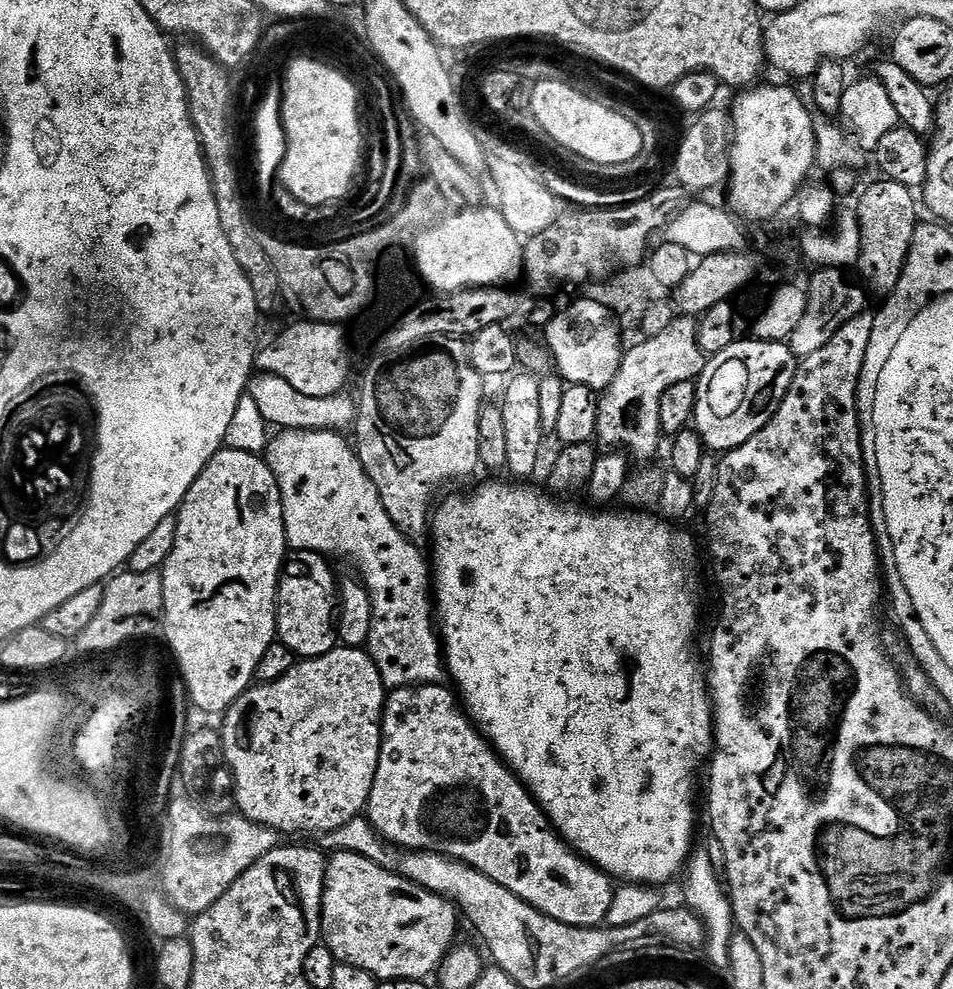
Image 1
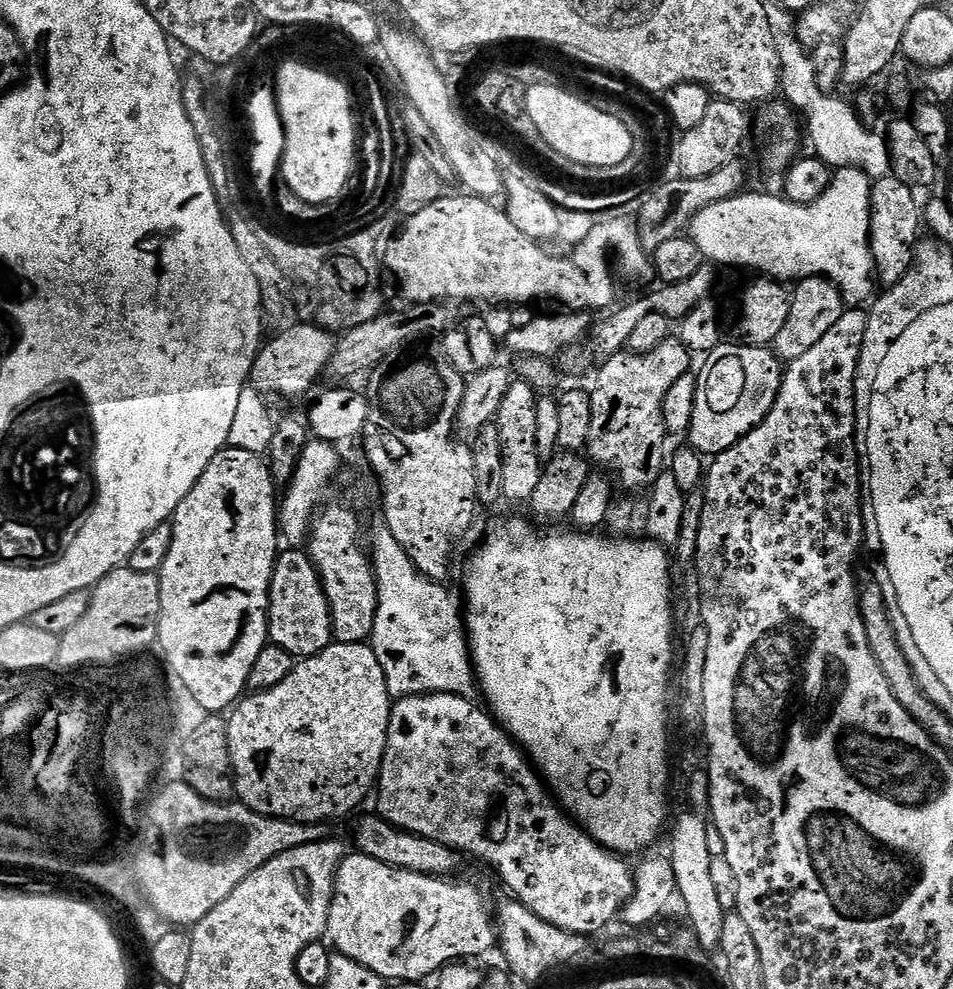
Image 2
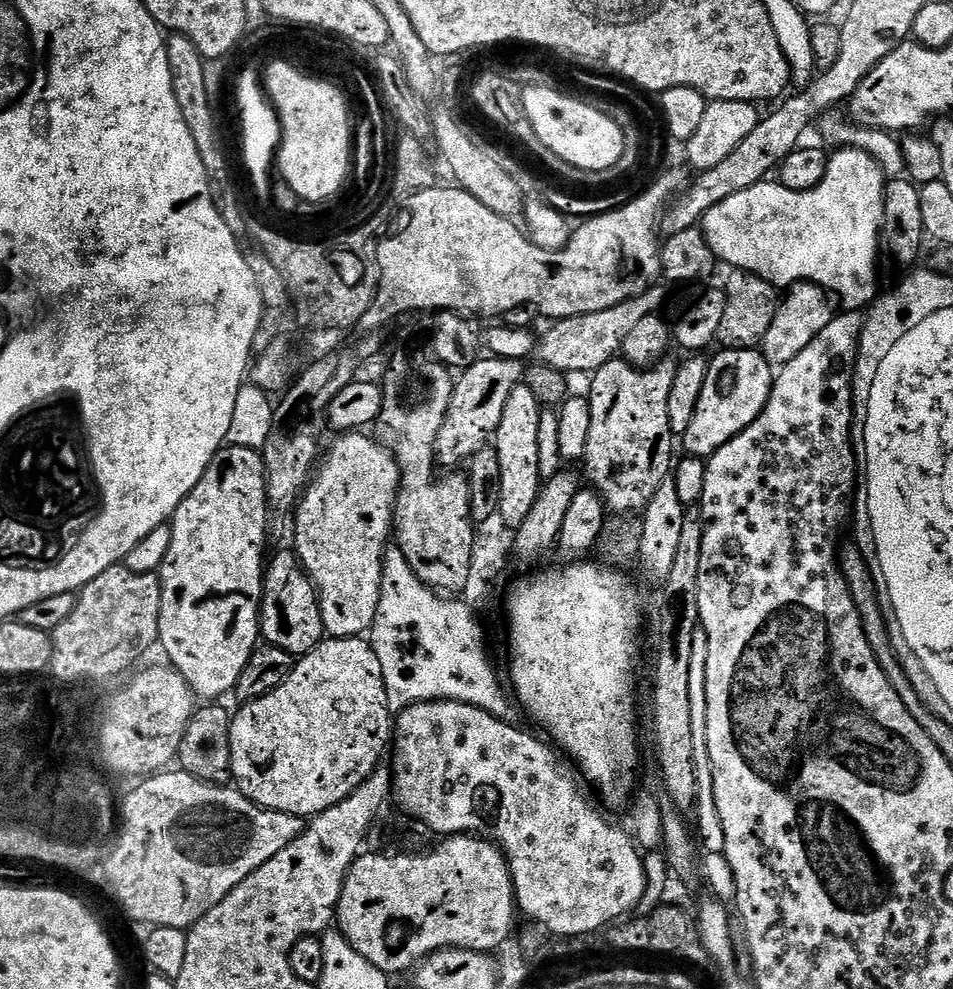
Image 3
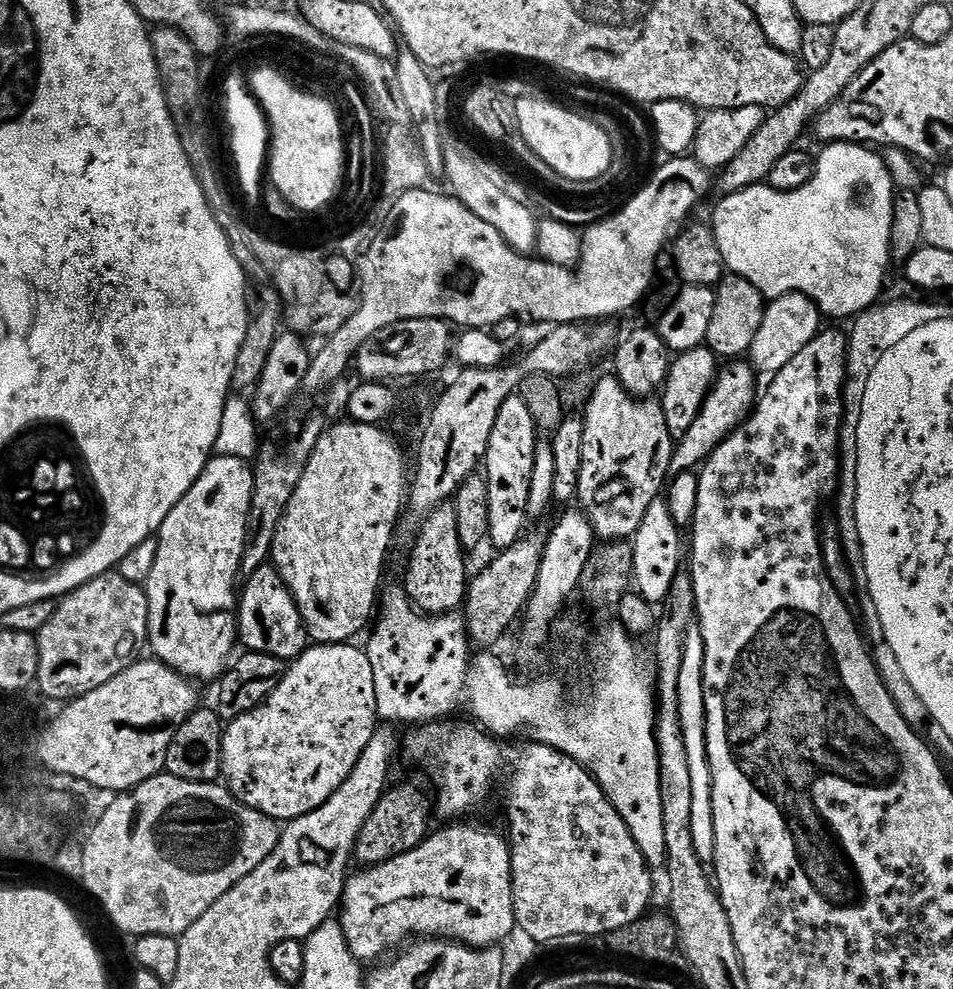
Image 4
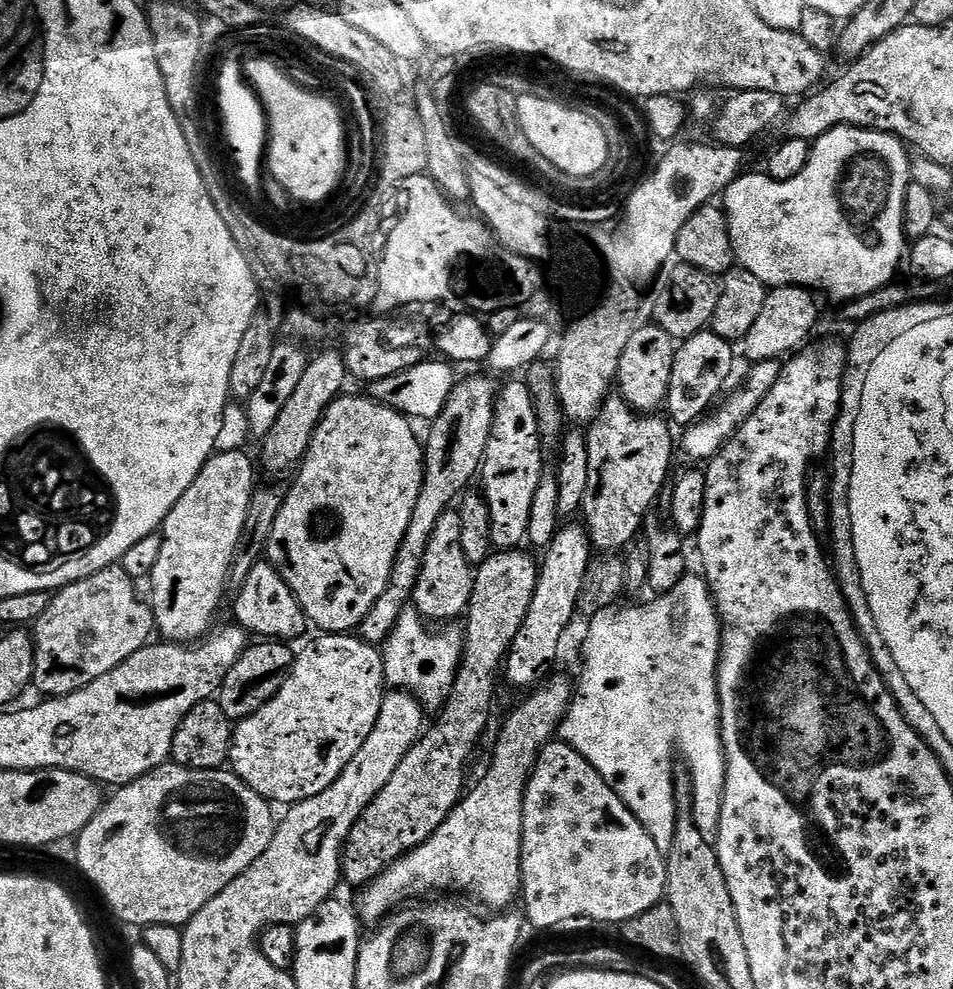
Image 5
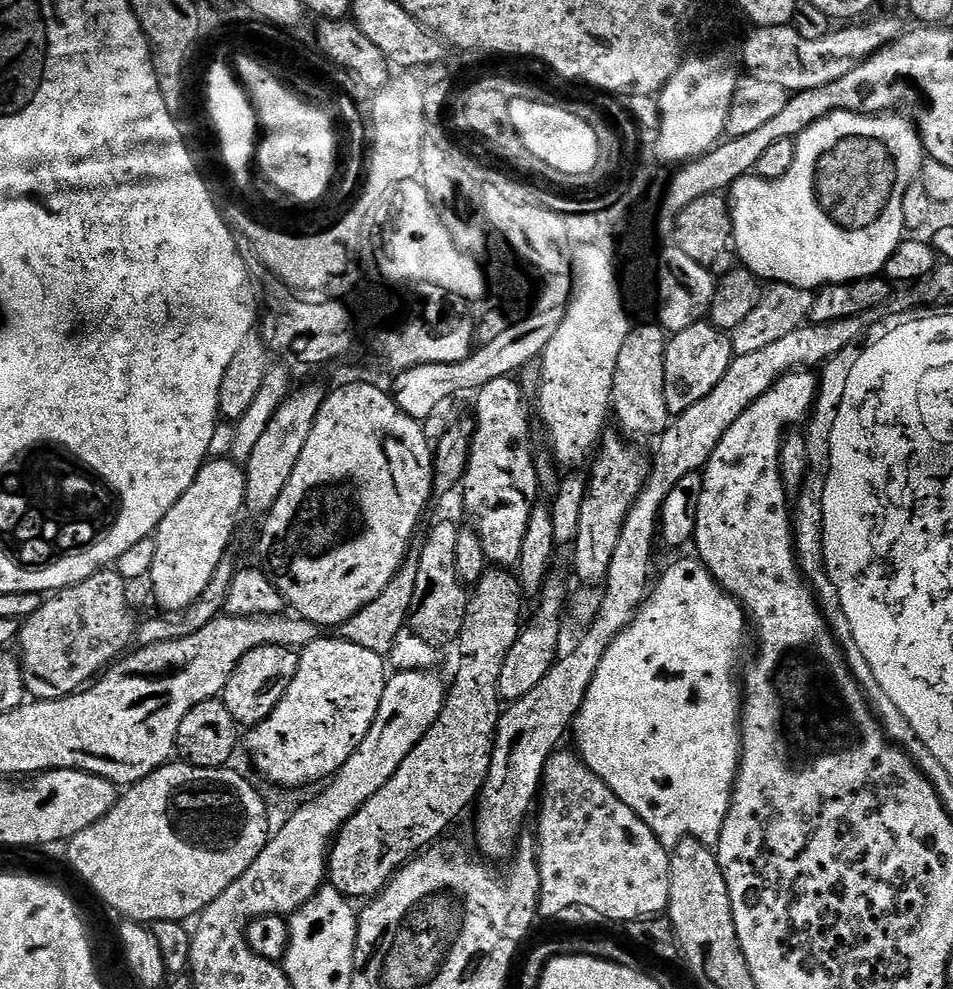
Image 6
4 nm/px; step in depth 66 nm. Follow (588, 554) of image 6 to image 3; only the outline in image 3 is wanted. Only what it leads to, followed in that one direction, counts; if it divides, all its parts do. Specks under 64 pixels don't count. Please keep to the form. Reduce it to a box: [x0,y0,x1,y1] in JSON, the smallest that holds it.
[582,358,677,517]

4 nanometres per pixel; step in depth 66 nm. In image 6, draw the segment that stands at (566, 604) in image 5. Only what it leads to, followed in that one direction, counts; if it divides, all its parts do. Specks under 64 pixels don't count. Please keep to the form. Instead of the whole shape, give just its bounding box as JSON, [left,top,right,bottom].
[498,579,570,702]

